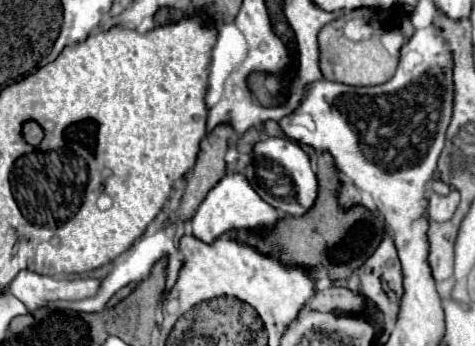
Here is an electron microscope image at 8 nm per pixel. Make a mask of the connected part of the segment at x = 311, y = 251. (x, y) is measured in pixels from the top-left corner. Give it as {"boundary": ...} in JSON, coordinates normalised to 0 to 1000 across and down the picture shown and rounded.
{"boundary":[[[674,442],[669,454],[669,569],[661,598],[640,616],[636,627],[594,627],[581,639],[577,656],[560,662],[560,668],[484,668],[484,685],[505,697],[505,702],[522,702],[531,714],[539,714],[552,731],[568,731],[585,749],[594,749],[598,760],[611,766],[653,766],[653,772],[682,772],[695,795],[695,806],[733,806],[800,708],[804,685],[808,685],[808,639],[800,633],[800,621],[792,627],[787,610],[771,604],[766,592],[741,592],[737,604],[720,604],[712,592],[712,546],[716,546],[716,517],[707,512],[712,488],[703,477],[703,460],[695,442]]]}

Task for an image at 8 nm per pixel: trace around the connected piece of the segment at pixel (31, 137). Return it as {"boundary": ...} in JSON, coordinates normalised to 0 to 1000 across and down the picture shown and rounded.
{"boundary":[[[67,350],[67,355],[51,355],[46,361],[46,390],[51,390],[51,402],[59,413],[80,419],[88,408],[88,396],[93,396],[93,379],[88,379],[88,367],[76,350]]]}

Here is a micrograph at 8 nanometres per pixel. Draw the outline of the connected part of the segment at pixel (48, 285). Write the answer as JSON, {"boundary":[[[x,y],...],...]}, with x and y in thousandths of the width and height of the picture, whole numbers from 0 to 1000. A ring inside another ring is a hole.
{"boundary":[[[42,783],[17,824],[17,841],[42,864],[59,899],[76,899],[101,870],[173,864],[181,853],[198,853],[198,829],[206,829],[206,806],[126,812],[72,783]]]}

